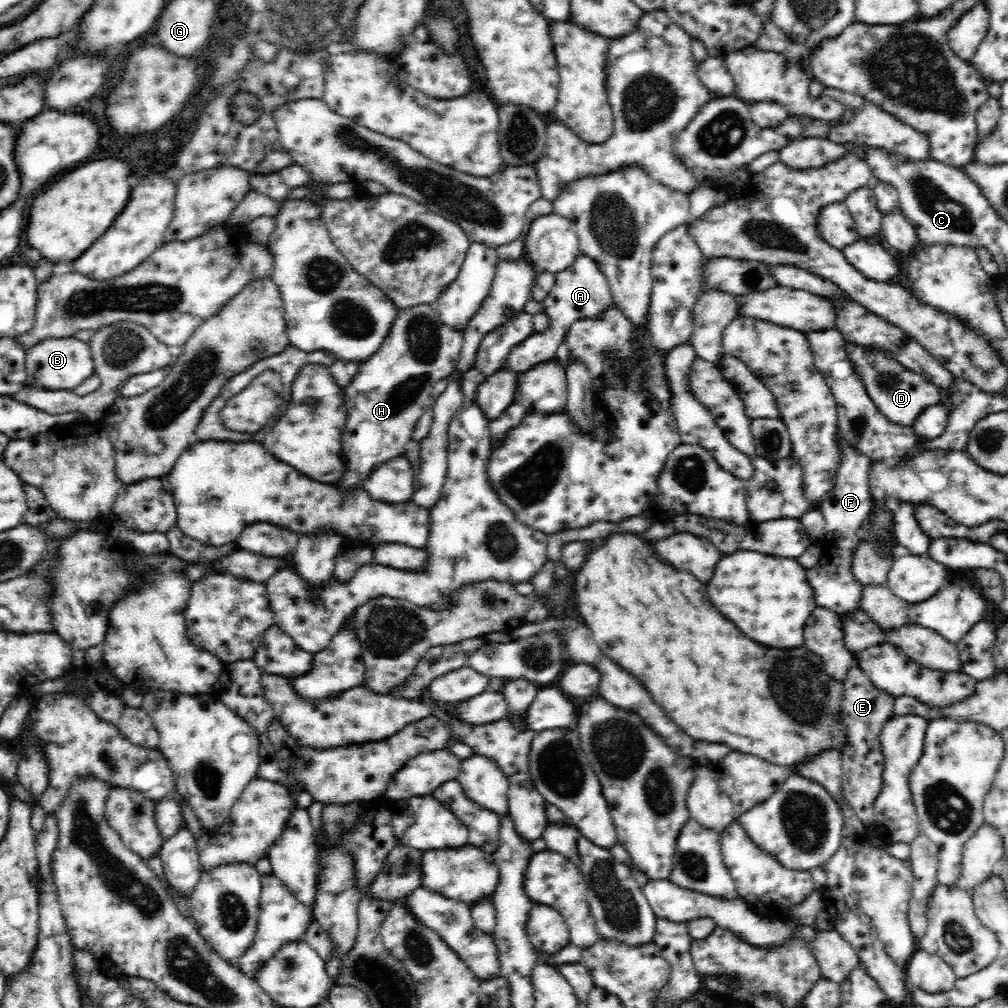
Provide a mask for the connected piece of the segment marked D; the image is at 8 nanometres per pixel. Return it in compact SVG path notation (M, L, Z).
M845 341L844 348L868 396L891 422L912 426L924 409L942 402L942 394L937 385L931 383L925 376L906 368L890 353L850 341Z

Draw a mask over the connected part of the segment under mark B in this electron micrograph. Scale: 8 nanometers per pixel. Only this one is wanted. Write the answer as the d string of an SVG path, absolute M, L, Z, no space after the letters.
M76 337L46 338L38 342L25 354L25 371L27 386L46 388L51 391L74 390L76 386L84 384L88 378L96 374L89 343L80 341Z

